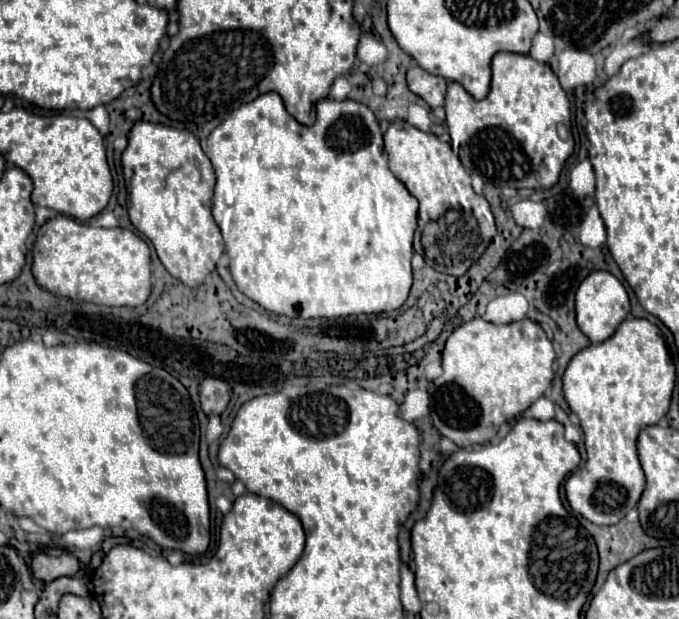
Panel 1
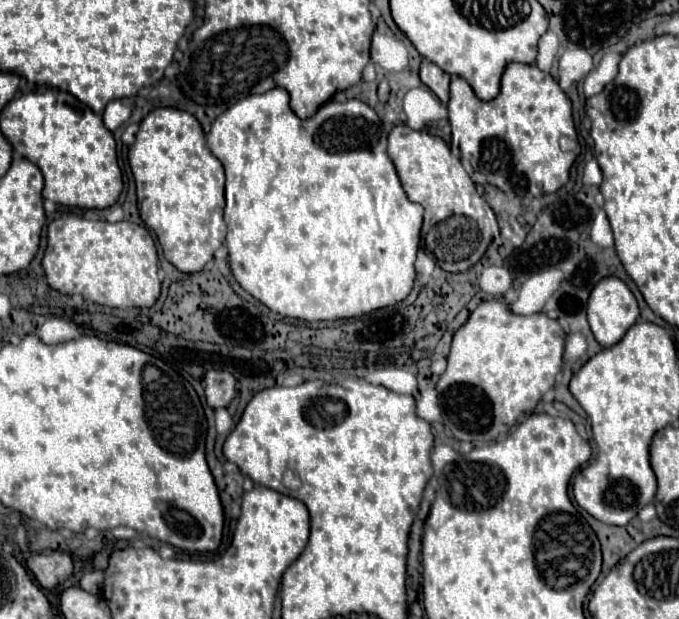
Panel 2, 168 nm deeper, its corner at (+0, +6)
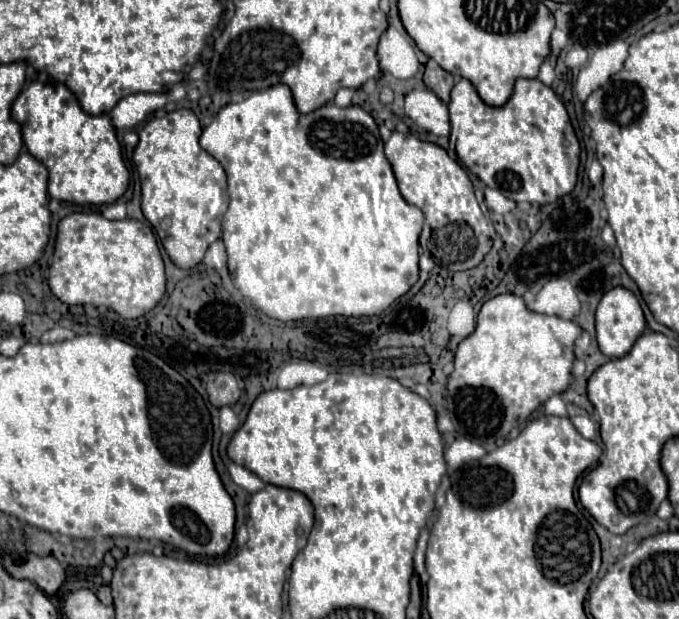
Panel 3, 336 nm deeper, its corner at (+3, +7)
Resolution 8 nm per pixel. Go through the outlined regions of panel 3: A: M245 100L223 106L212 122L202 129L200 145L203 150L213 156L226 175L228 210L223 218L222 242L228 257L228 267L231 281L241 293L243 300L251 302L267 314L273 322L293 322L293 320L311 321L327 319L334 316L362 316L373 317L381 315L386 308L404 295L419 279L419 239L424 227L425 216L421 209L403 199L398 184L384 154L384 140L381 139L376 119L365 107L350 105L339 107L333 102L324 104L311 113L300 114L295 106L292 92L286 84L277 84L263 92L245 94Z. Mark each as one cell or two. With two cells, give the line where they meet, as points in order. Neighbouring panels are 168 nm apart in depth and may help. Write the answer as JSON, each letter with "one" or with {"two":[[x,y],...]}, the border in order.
{"A":"one"}

